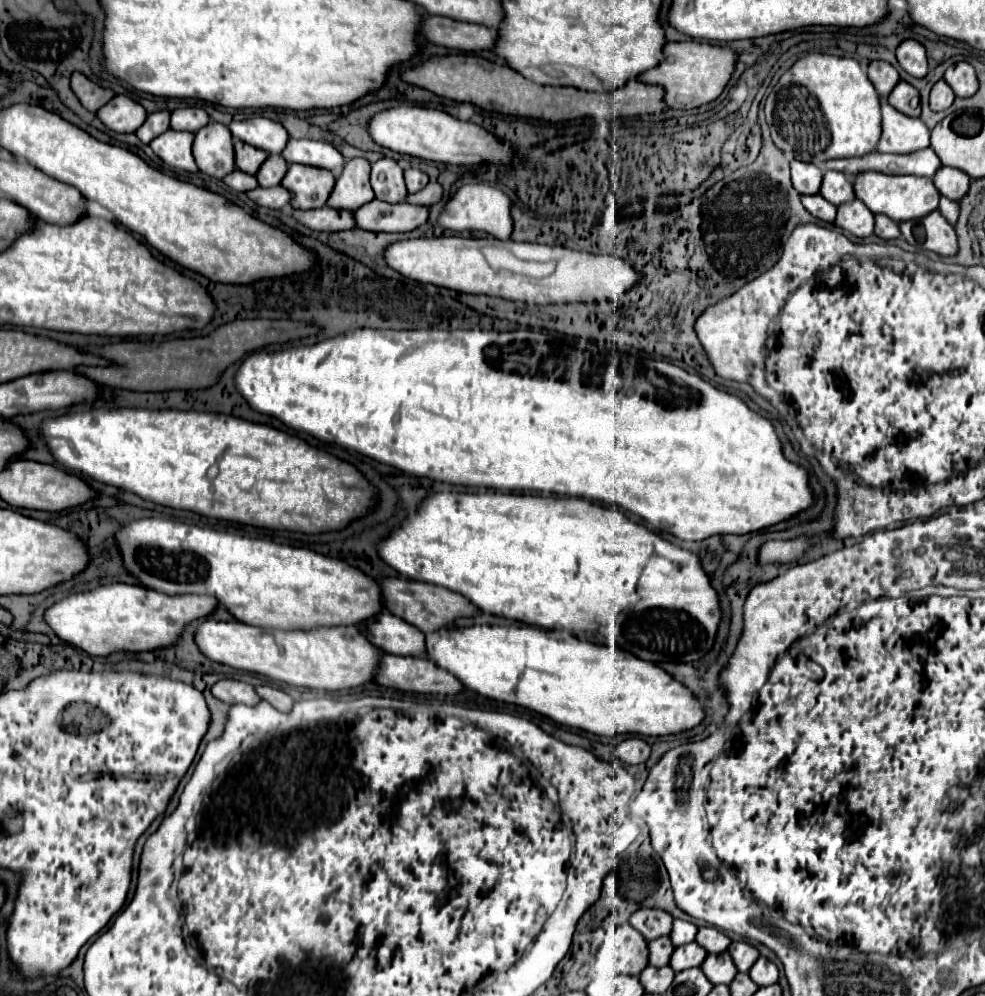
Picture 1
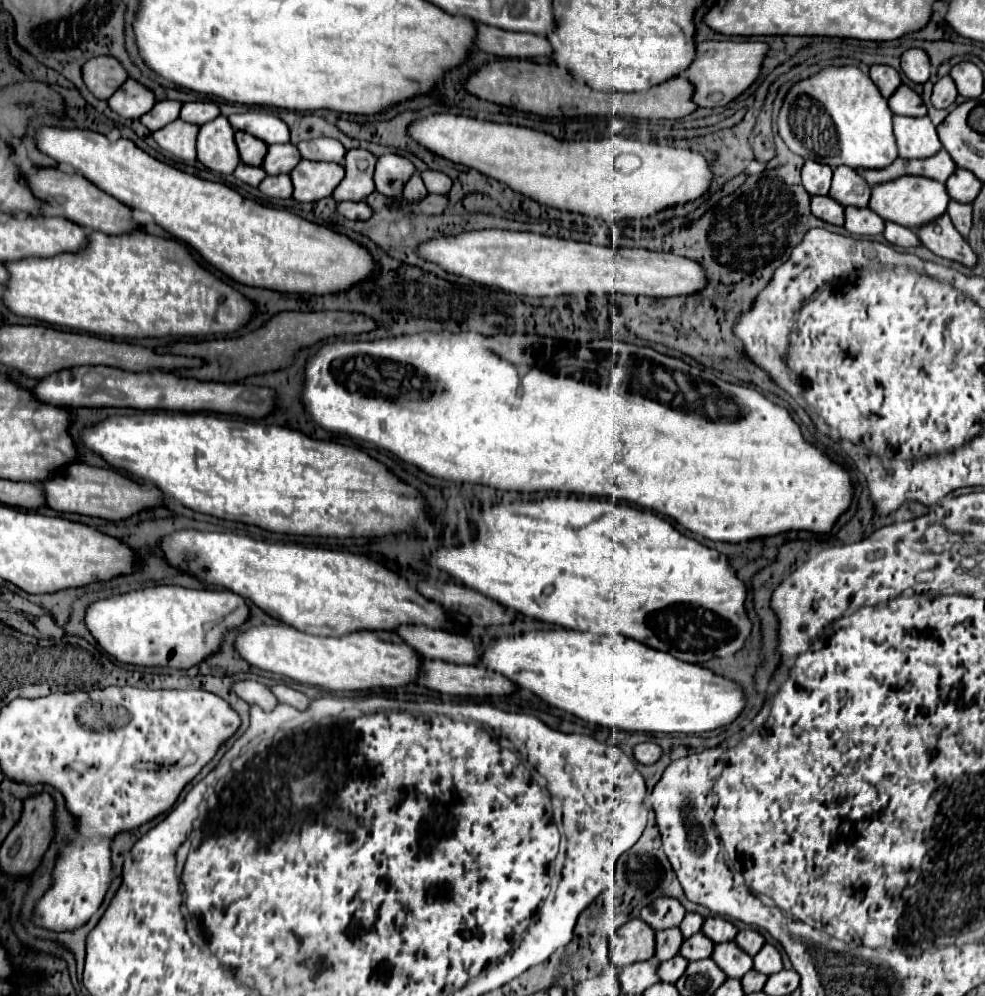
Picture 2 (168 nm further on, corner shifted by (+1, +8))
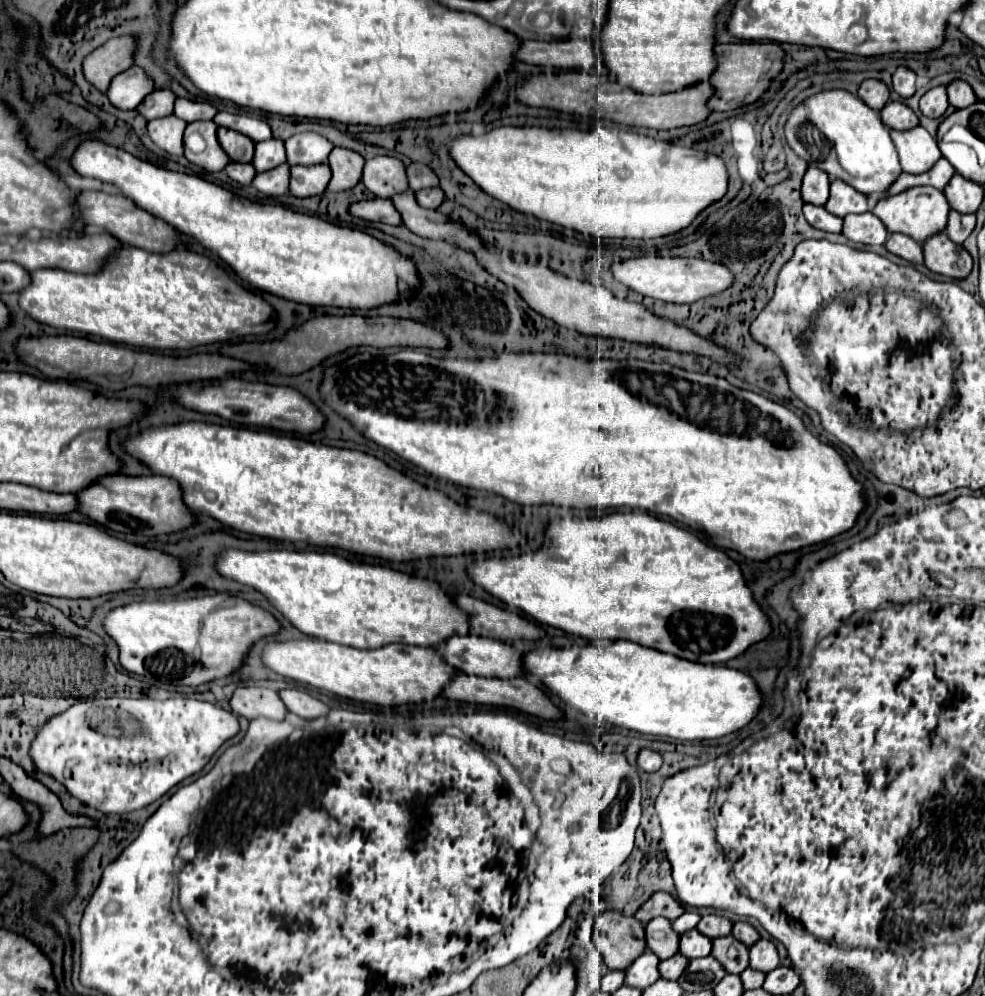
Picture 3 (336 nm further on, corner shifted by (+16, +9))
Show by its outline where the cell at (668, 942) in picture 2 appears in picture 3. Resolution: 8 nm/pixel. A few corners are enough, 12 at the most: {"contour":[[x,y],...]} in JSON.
{"contour":[[666,918],[646,924],[646,946],[660,960],[678,950],[680,936]]}

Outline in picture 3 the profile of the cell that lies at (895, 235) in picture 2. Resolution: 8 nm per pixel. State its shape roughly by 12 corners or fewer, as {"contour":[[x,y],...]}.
{"contour":[[892,234],[888,252],[922,264],[922,246],[910,236]]}

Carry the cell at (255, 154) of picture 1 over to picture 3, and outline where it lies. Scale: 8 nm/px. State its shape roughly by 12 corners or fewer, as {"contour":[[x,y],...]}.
{"contour":[[218,128],[218,142],[232,162],[252,162],[248,136]]}

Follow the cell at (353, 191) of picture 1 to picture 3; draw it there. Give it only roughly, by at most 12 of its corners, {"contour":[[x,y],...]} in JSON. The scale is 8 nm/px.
{"contour":[[354,150],[330,152],[330,192],[352,190],[364,158]]}

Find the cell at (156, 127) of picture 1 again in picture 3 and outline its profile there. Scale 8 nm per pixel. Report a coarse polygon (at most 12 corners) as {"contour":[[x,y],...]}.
{"contour":[[154,90],[136,108],[146,120],[172,114],[176,96]]}

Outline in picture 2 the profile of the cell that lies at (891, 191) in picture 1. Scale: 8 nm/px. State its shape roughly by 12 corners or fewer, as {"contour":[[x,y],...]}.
{"contour":[[901,177],[873,187],[869,207],[917,229],[947,211],[943,183]]}

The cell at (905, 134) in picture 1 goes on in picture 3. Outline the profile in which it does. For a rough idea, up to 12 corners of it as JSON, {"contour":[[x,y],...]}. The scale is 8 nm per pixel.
{"contour":[[922,126],[890,130],[904,172],[922,174],[942,158]]}

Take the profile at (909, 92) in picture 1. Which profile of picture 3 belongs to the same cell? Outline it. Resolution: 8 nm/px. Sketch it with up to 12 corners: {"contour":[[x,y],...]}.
{"contour":[[886,102],[880,118],[888,128],[918,126],[916,114],[904,102]]}

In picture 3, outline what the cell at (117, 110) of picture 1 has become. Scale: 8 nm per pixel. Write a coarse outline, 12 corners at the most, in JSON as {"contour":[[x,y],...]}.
{"contour":[[132,66],[112,78],[106,96],[120,110],[134,110],[152,80]]}

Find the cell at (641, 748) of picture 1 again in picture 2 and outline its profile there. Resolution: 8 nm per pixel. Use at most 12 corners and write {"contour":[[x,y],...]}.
{"contour":[[641,743],[633,755],[643,765],[653,765],[663,751],[657,743]]}

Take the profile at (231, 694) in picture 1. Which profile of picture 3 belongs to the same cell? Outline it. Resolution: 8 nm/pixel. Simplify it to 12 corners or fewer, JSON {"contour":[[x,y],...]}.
{"contour":[[240,686],[230,698],[234,714],[284,720],[276,690]]}

